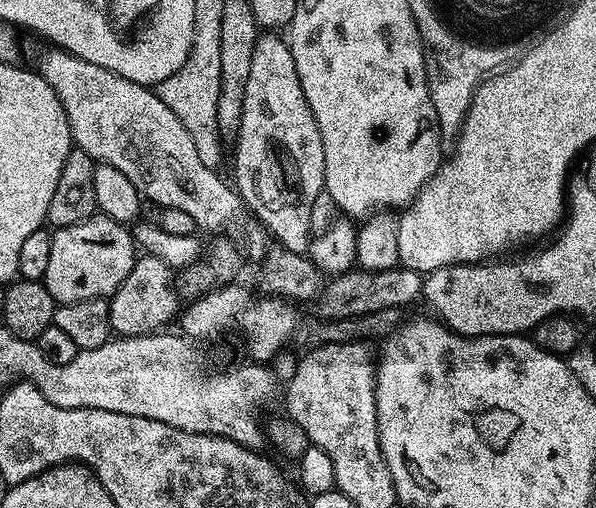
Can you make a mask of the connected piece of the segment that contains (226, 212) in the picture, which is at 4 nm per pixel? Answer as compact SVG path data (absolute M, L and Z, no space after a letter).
M42 48L46 49L38 53L36 71L56 91L64 107L64 115L70 124L70 136L77 148L83 149L95 163L111 165L116 167L116 171L128 175L128 179L132 179L132 183L143 198L155 200L164 209L177 207L179 211L185 211L187 215L192 215L194 224L199 230L227 229L249 260L251 257L255 263L258 263L265 258L268 248L268 234L265 227L249 209L243 206L242 199L233 184L226 182L225 185L217 177L219 174L215 170L204 167L187 128L172 113L171 108L161 102L153 88L132 83L132 79L124 79L104 67L96 67L96 63L88 63L88 59L80 59L63 49Z

